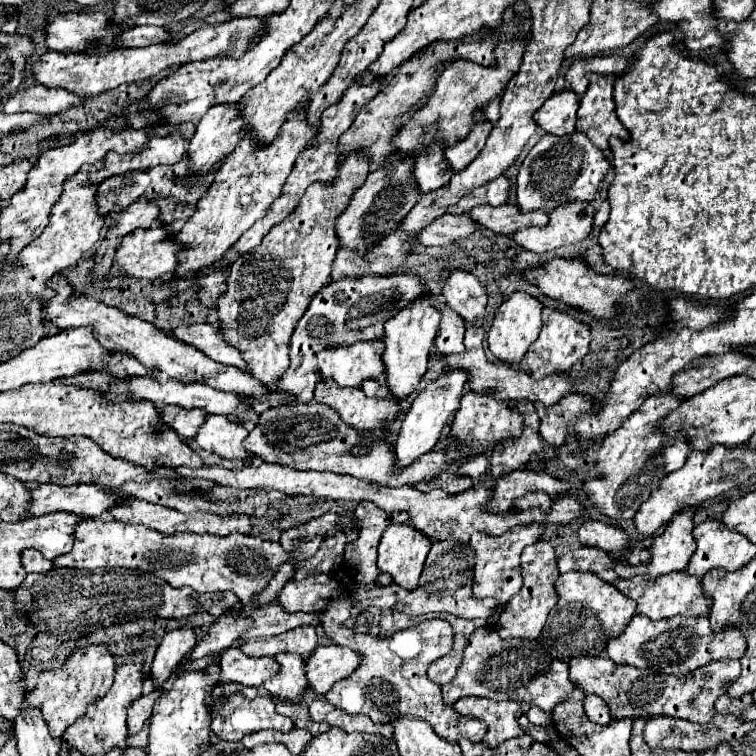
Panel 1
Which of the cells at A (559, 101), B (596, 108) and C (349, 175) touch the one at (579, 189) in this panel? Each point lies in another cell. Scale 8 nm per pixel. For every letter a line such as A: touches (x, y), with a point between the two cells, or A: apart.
A: touches (560, 135)
B: touches (593, 145)
C: apart

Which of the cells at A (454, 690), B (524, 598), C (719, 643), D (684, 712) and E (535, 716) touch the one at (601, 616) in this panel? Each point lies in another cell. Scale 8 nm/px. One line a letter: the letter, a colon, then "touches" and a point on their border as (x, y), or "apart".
A: touches (549, 653)
B: touches (545, 620)
C: touches (615, 635)
D: touches (585, 654)
E: apart

